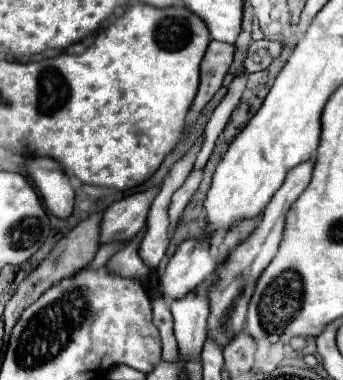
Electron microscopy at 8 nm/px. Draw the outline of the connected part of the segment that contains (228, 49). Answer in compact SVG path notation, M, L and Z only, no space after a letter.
M210 41L208 51L200 65L200 87L190 107L192 115L198 115L206 107L206 103L216 95L216 91L222 87L222 79L230 69L232 57L234 57L234 45L222 41Z

